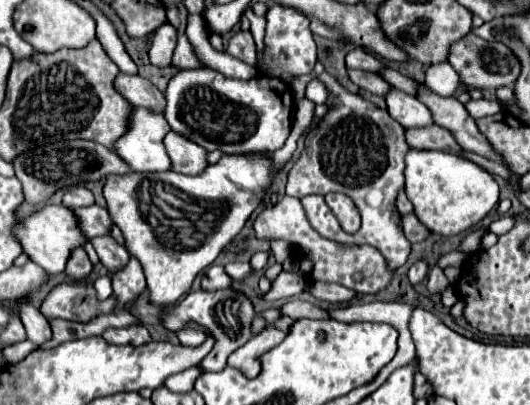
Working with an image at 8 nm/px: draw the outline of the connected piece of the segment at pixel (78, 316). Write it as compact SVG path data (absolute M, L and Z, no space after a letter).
M62 282L50 290L44 298L40 312L46 320L62 318L70 322L90 322L100 314L110 314L116 310L116 298L98 300L94 284L86 282Z

